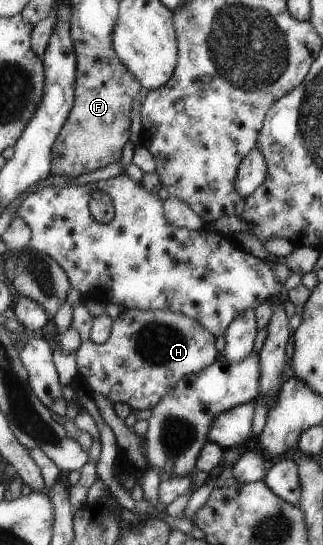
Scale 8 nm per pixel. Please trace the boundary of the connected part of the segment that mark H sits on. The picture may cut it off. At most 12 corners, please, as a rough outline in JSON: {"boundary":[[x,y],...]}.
{"boundary":[[83,302],[76,369],[91,395],[152,409],[217,358],[167,309],[121,309],[102,344]]}

